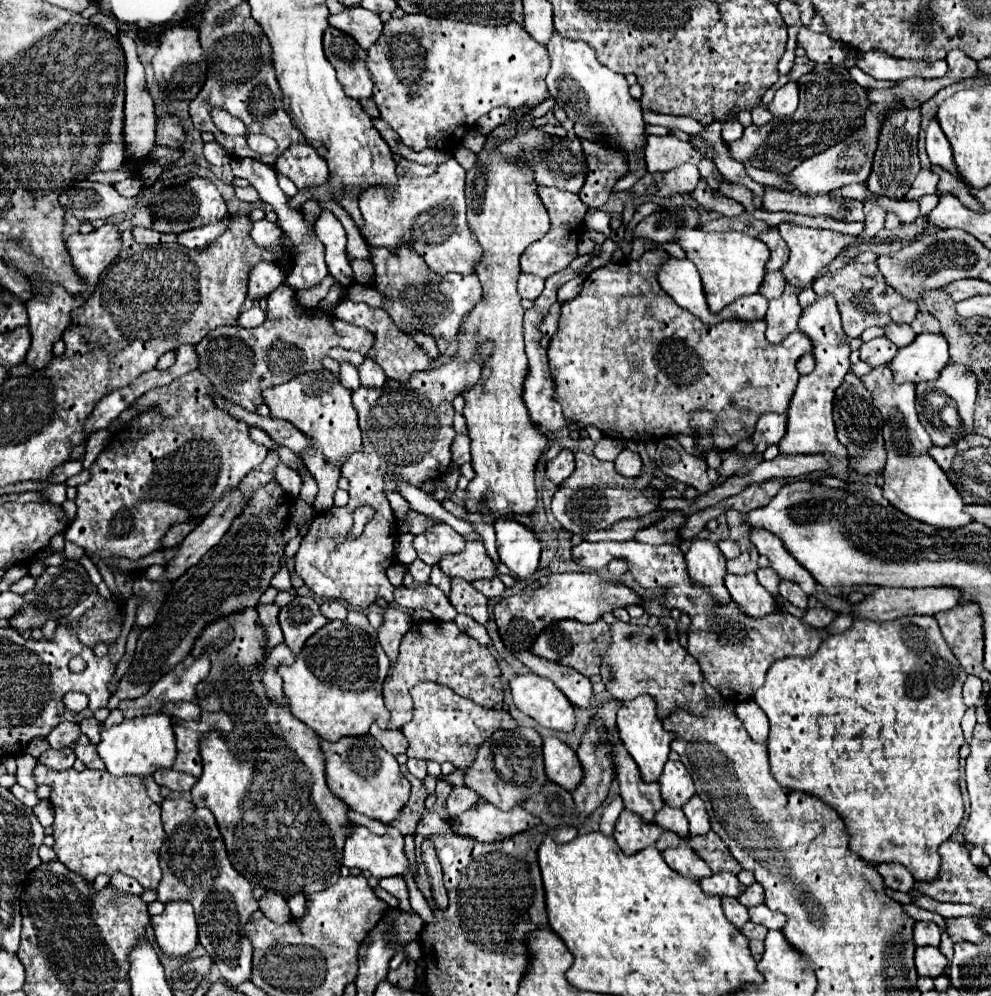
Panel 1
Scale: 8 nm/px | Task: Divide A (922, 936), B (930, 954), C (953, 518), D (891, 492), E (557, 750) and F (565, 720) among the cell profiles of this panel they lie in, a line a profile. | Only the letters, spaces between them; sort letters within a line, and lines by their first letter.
A
B
C D
E
F

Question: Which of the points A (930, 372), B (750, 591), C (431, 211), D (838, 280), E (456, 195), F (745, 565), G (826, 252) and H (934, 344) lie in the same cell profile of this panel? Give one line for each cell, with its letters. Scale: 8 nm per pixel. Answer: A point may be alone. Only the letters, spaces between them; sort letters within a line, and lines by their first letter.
A H
B
C E
D
F
G

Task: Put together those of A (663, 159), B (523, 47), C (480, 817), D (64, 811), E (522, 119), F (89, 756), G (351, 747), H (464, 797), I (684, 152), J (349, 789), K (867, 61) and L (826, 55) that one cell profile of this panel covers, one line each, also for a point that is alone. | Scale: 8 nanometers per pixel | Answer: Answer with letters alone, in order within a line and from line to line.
A I
B
C
D
E
F
G J
H
K
L

